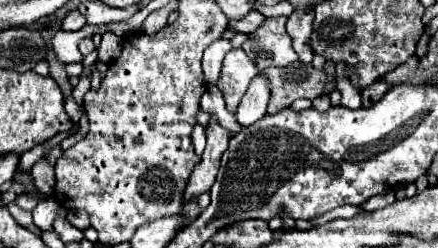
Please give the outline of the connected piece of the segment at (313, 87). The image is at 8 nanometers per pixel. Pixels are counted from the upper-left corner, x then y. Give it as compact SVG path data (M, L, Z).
M300 61L288 67L270 67L260 71L260 75L268 77L270 83L270 103L268 113L278 113L294 99L316 99L322 95L326 85L326 73L314 69L312 65L304 65Z

